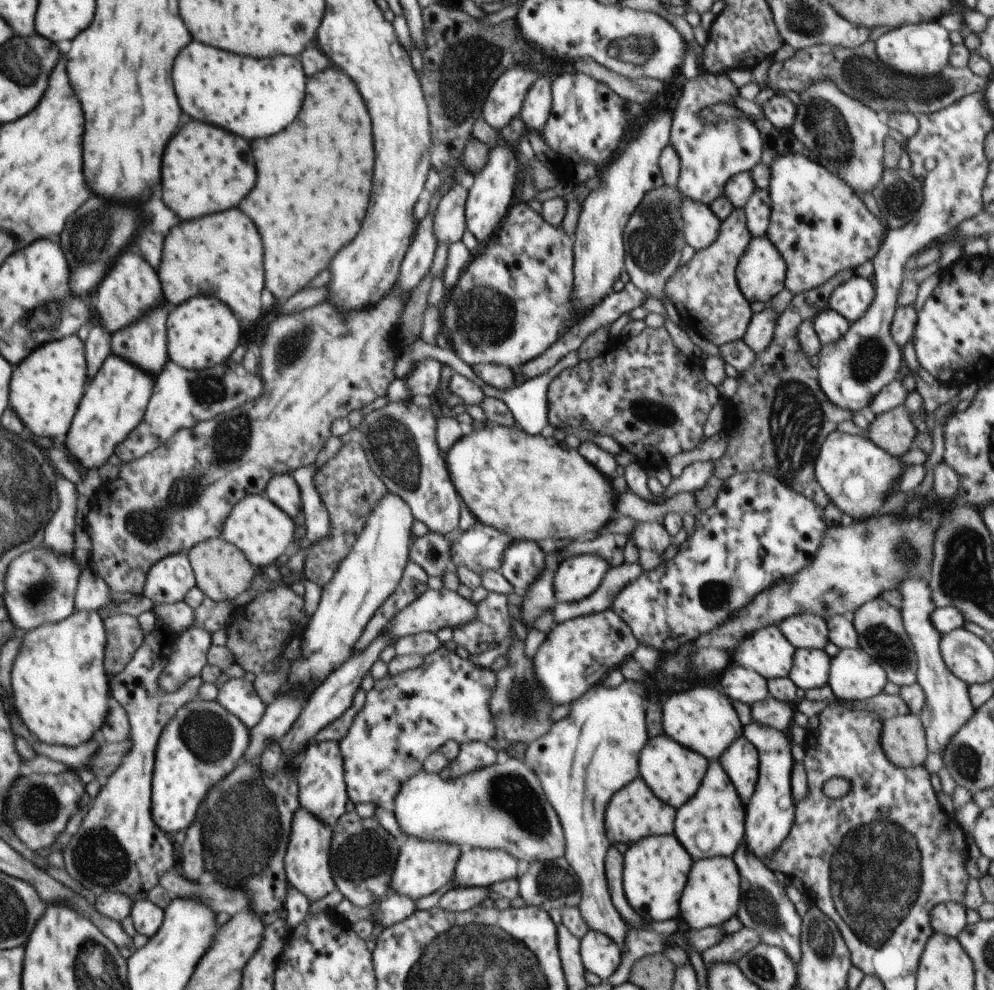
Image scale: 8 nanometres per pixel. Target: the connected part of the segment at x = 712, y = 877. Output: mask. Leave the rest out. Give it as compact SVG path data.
M711 857L696 860L680 896L679 914L690 929L724 926L740 907L740 874L732 857Z

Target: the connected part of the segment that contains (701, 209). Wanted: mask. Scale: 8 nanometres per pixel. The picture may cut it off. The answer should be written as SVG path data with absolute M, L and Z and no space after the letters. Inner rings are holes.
M681 195L679 207L687 245L695 250L703 250L716 242L721 221L714 216L708 205Z

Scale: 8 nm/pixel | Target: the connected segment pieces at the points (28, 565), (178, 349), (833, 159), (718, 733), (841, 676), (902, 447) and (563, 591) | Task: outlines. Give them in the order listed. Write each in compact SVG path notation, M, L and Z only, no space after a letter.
M36 548L18 556L6 574L6 594L8 614L18 628L32 630L42 624L60 622L75 612L75 597L80 579L80 568L72 558L66 558L52 548Z
M196 296L187 303L170 307L170 315L167 319L167 350L172 362L182 365L188 370L203 370L216 367L220 364L232 361L232 352L236 350L240 342L240 321L232 313L232 310L224 304L224 300L219 300L214 296Z
M818 80L799 94L800 106L796 117L804 118L807 128L816 134L815 146L807 148L814 160L828 172L844 180L858 198L868 196L880 183L885 170L883 164L884 138L889 127L880 122L878 114L842 92L832 80Z
M704 686L672 691L662 703L662 728L666 736L704 756L709 762L718 761L724 750L736 738L743 736L743 726L730 698L719 688Z
M842 649L831 659L827 685L840 701L863 700L884 692L886 672L863 649Z
M900 406L870 417L868 438L891 457L901 457L913 445L917 432L908 410Z
M576 554L561 561L554 576L558 602L579 602L591 596L602 584L610 566L596 554Z

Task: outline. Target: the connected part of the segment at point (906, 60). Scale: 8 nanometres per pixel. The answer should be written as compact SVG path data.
M934 20L920 24L906 24L896 30L888 30L875 41L875 54L890 68L909 76L934 76L949 66L952 42L950 33L942 24Z

